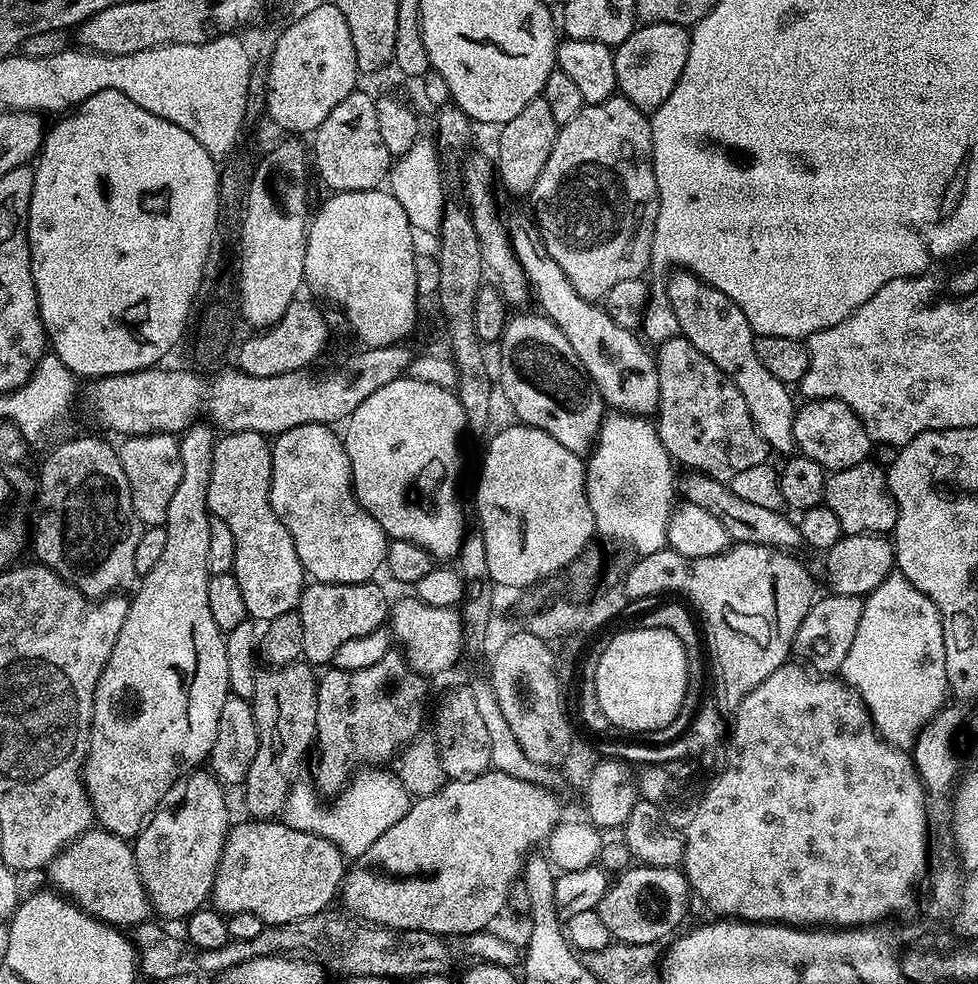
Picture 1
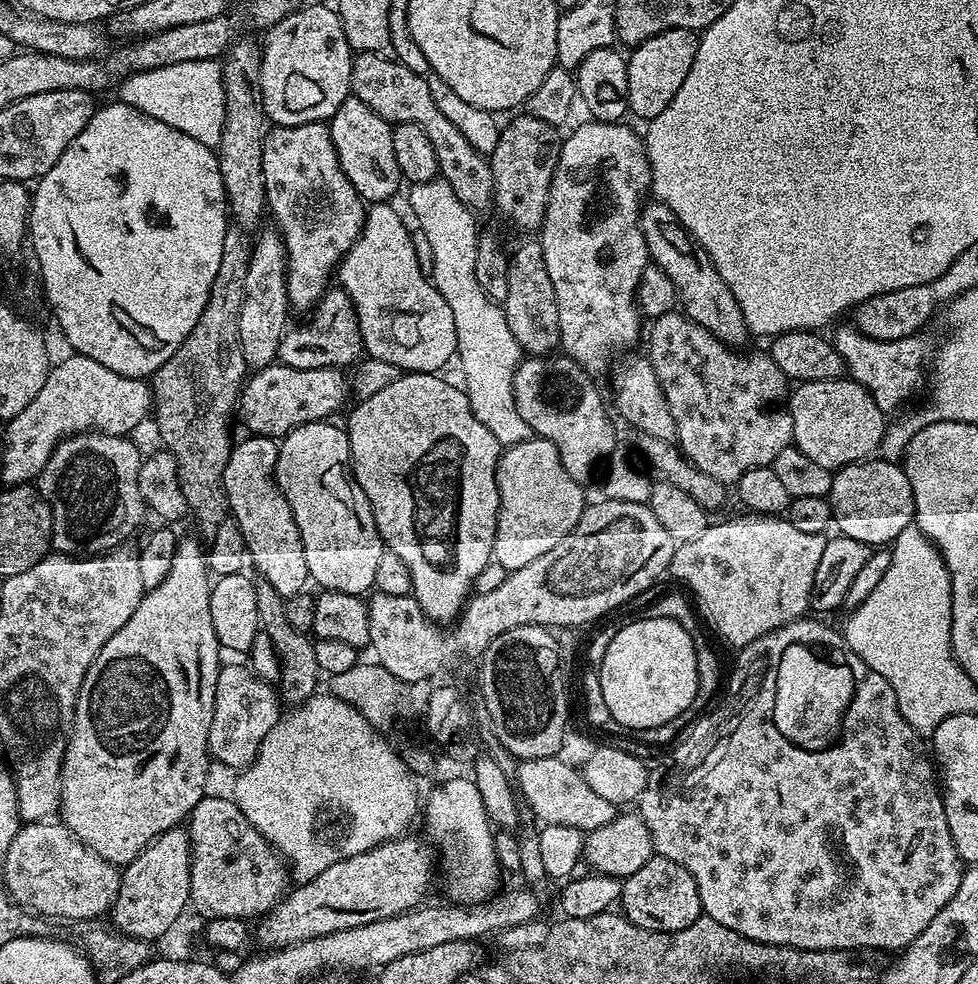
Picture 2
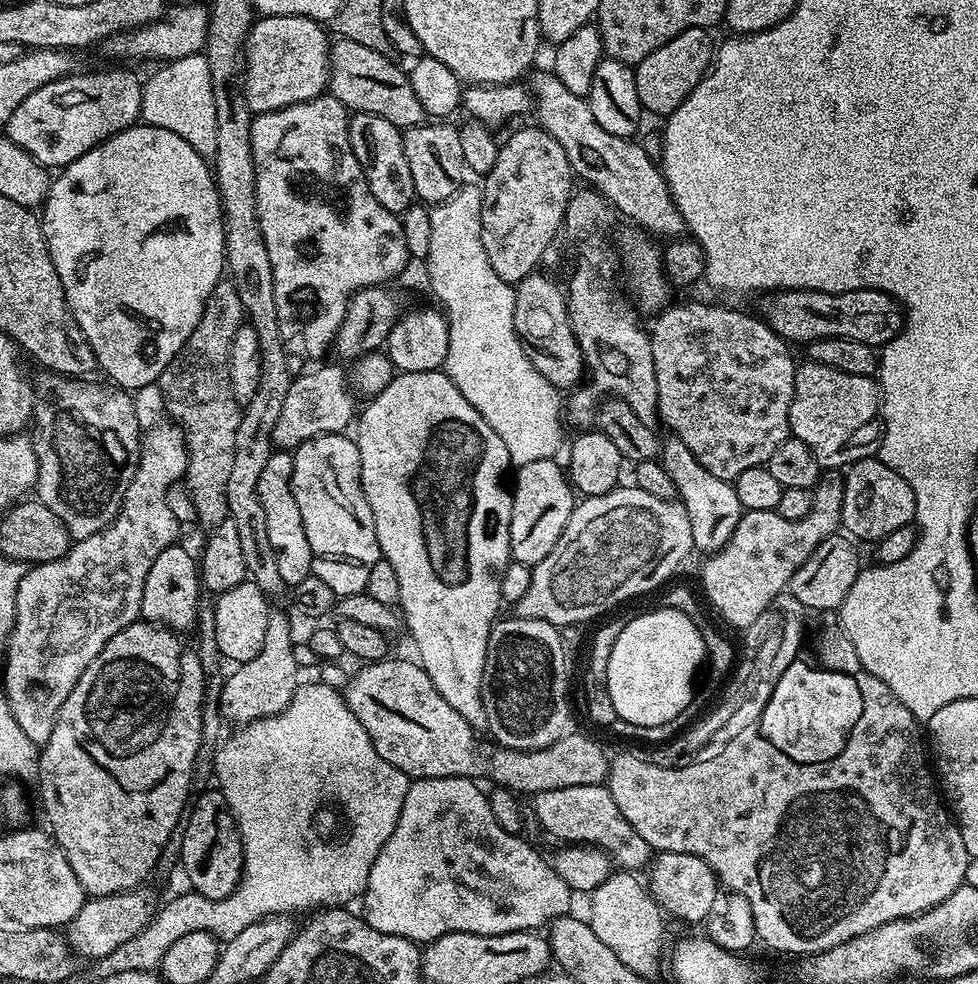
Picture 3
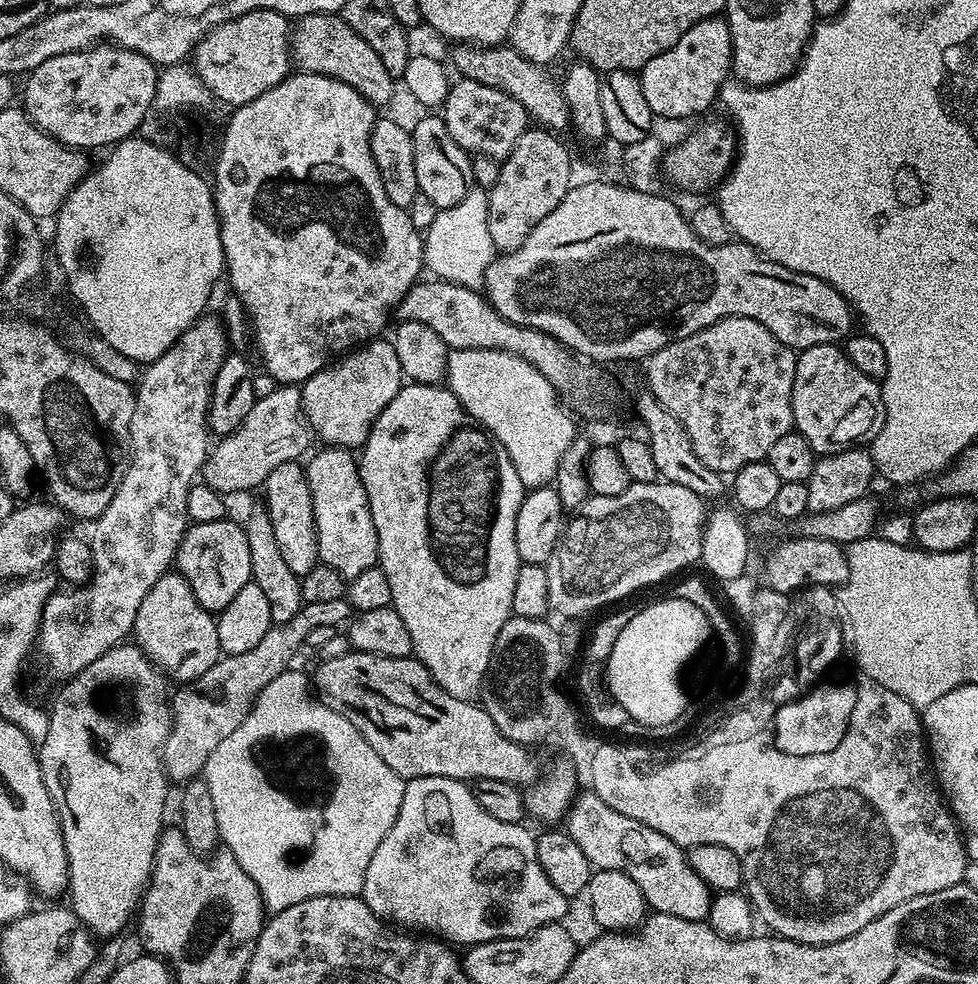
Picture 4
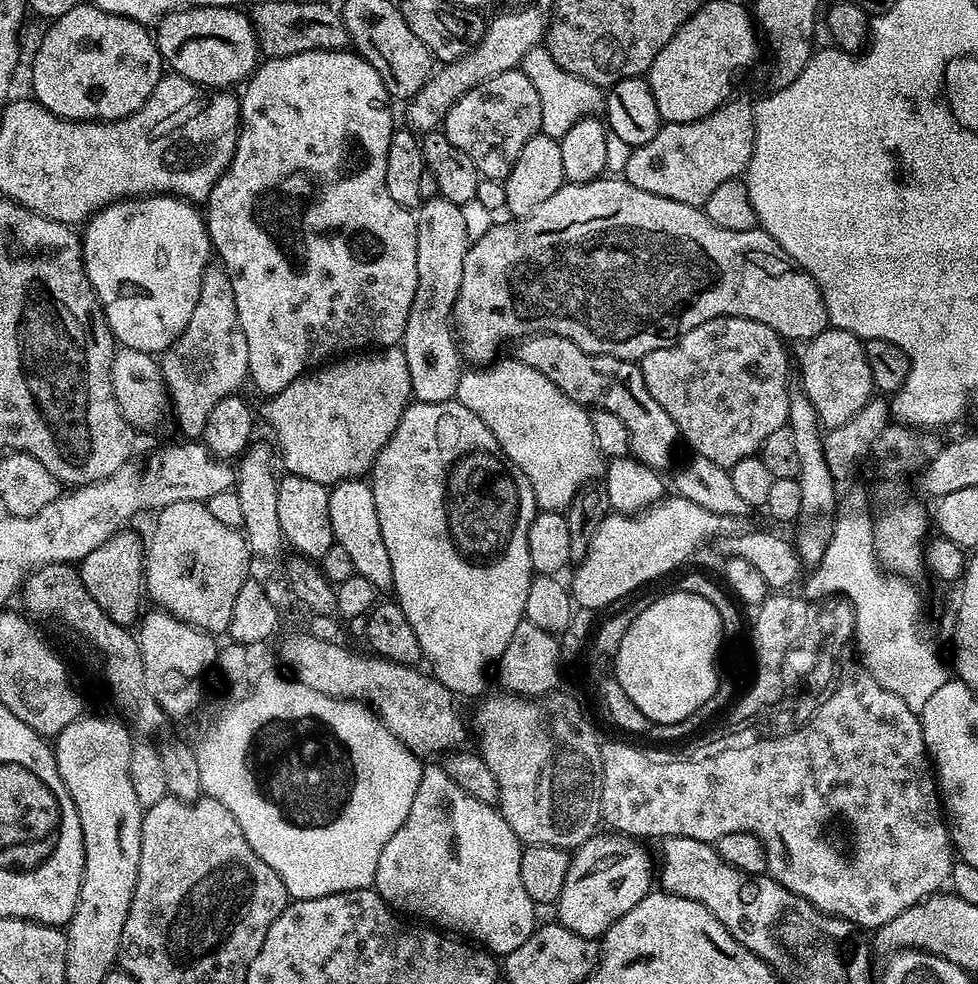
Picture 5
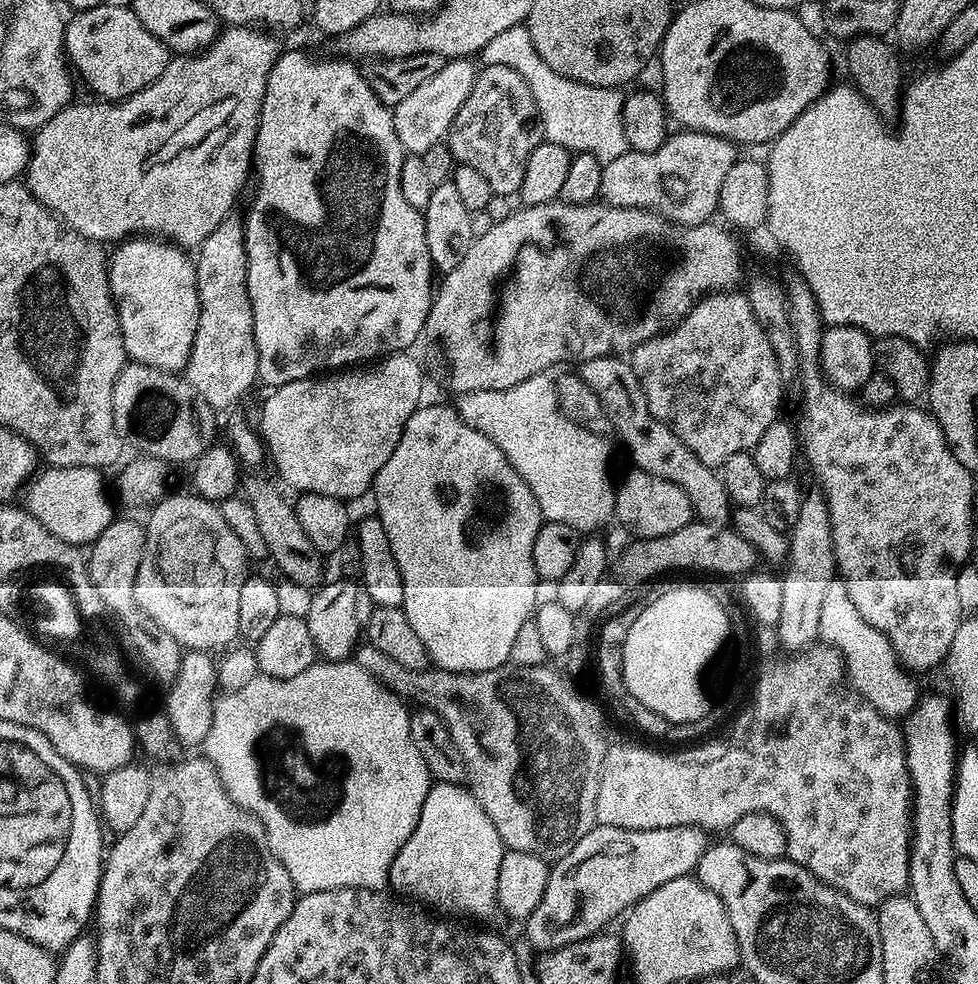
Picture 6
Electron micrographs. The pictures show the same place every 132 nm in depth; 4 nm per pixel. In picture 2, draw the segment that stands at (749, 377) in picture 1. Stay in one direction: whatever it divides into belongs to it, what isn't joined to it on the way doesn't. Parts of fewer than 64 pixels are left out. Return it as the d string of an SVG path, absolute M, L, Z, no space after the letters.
M659 202L645 203L640 209L640 225L642 238L646 238L646 246L651 263L666 270L670 282L674 282L676 298L684 315L689 316L698 326L710 330L714 338L718 338L729 348L739 349L750 339L746 326L746 318L734 298L730 294L730 286L718 274L710 254L706 254L704 247L678 222L674 210L670 206Z

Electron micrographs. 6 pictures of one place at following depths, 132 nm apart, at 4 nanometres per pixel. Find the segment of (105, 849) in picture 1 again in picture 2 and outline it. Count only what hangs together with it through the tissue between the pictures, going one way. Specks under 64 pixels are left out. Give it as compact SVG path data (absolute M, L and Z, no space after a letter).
M63 822L25 823L6 850L2 872L2 886L15 903L41 918L53 916L56 922L103 917L116 900L122 875L117 865L94 854Z

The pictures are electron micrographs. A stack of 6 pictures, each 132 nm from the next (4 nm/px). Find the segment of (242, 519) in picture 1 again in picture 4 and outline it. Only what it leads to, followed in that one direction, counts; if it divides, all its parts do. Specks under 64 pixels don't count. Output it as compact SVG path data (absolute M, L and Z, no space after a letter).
M292 460L275 467L265 478L262 492L264 492L262 504L270 518L270 526L274 526L274 538L278 542L278 550L282 550L286 566L290 566L290 570L294 570L296 576L310 574L310 570L314 570L314 566L318 563L320 555L314 526L314 504L310 498L305 465Z

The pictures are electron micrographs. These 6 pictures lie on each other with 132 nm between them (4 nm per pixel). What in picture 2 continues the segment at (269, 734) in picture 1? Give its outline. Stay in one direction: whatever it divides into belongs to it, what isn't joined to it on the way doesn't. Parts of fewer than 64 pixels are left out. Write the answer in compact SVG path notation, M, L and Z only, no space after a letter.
M257 579L255 581L255 585L256 585L256 593L258 594L258 618L260 619L260 626L261 626L263 635L265 637L268 635L269 641L267 640L267 643L270 645L270 648L271 648L270 643L272 643L272 648L274 651L276 651L277 658L280 659L280 684L278 683L279 695L283 697L283 699L287 701L287 703L289 700L290 702L289 705L295 706L298 704L302 704L304 703L305 700L309 700L311 696L317 695L318 688L316 688L316 683L318 683L319 680L322 679L322 673L318 666L318 661L316 657L314 656L314 648L315 648L314 643L310 639L309 633L299 632L298 630L294 630L294 626L290 626L290 621L289 619L286 618L286 606L284 605L284 602L286 599L285 596L283 596L282 594L278 594L278 590L274 590L274 586L270 586L270 582L266 582L265 580Z

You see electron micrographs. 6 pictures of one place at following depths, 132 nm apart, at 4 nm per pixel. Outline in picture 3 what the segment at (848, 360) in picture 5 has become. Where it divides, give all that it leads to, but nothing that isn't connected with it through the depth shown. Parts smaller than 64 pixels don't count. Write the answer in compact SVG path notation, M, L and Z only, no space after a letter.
M811 362L797 367L788 427L791 435L810 446L821 469L840 470L865 459L863 448L873 447L882 435L880 415L880 389L873 377L842 374Z

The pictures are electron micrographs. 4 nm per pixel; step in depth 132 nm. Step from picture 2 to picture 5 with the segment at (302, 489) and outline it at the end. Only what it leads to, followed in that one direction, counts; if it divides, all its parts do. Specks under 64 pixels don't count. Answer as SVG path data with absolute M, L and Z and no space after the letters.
M357 478L331 485L328 506L333 541L350 554L356 575L366 578L366 582L378 590L391 589L394 570L390 570L390 554L386 554L386 542L382 542L382 526L378 526L378 510L374 506L371 483Z

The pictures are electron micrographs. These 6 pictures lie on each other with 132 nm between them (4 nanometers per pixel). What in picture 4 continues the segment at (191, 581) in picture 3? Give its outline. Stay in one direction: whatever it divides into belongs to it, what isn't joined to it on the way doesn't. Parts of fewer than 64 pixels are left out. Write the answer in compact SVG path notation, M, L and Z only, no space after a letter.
M176 570L165 572L154 586L150 586L150 594L146 594L146 598L142 598L142 606L138 606L138 618L132 632L135 643L149 660L165 676L173 681L180 680L176 682L197 680L222 655L216 616L200 605L190 590L190 582L186 582L186 578Z

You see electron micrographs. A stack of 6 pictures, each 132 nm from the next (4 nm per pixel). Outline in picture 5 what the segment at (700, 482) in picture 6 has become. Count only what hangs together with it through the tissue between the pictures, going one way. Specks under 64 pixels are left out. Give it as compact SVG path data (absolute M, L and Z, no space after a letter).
M549 332L526 336L515 348L515 359L530 366L530 370L538 370L542 378L550 378L550 382L554 382L554 386L558 386L562 394L589 409L601 408L620 419L626 430L630 430L631 455L636 459L657 470L673 467L672 455L676 452L676 443L679 445L682 437L674 418L670 418L670 414L666 414L666 410L662 410L662 406L654 402L654 394L646 390L639 363L590 354L574 346L570 338L562 338Z

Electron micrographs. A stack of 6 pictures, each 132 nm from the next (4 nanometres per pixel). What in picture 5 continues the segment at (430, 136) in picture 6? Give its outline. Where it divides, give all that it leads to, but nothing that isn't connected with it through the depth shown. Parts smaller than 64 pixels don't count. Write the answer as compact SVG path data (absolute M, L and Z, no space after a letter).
M516 8L513 12L504 12L501 16L489 19L484 39L472 51L462 58L437 67L422 90L407 101L407 127L417 134L437 131L443 125L446 114L462 94L484 80L494 78L494 74L508 72L511 68L520 68L525 54L543 41L546 31L546 12L540 8Z

